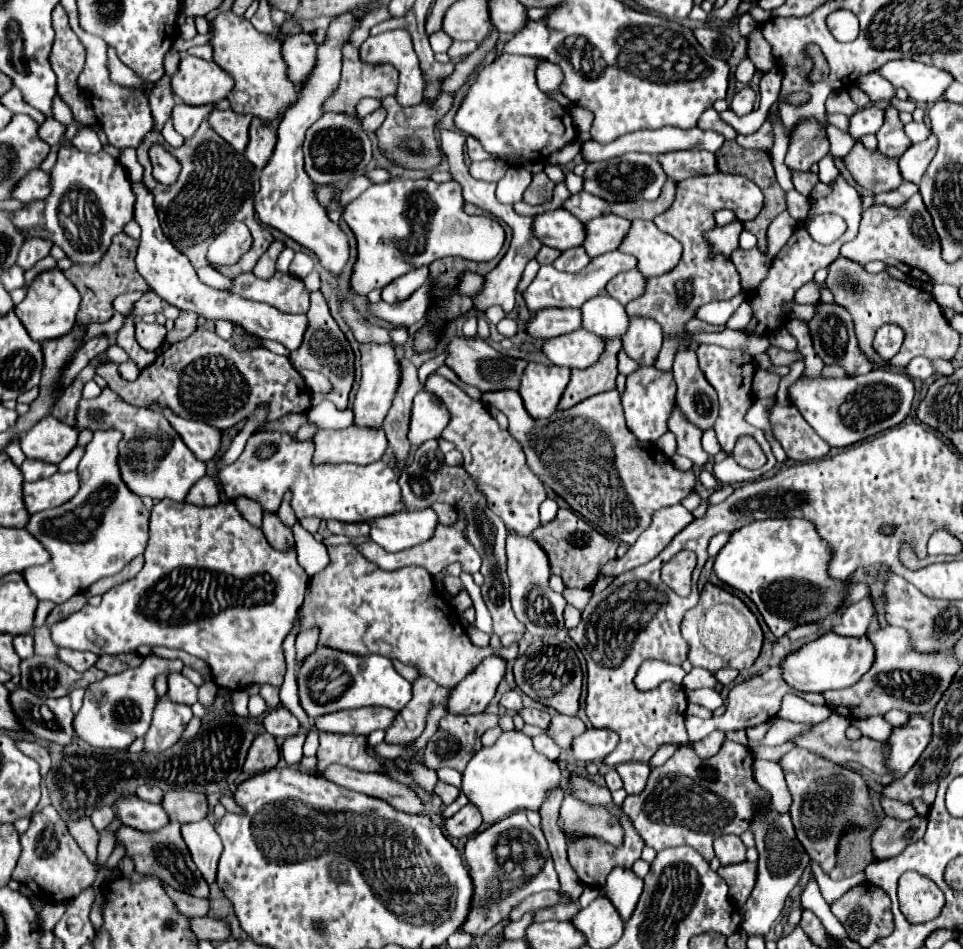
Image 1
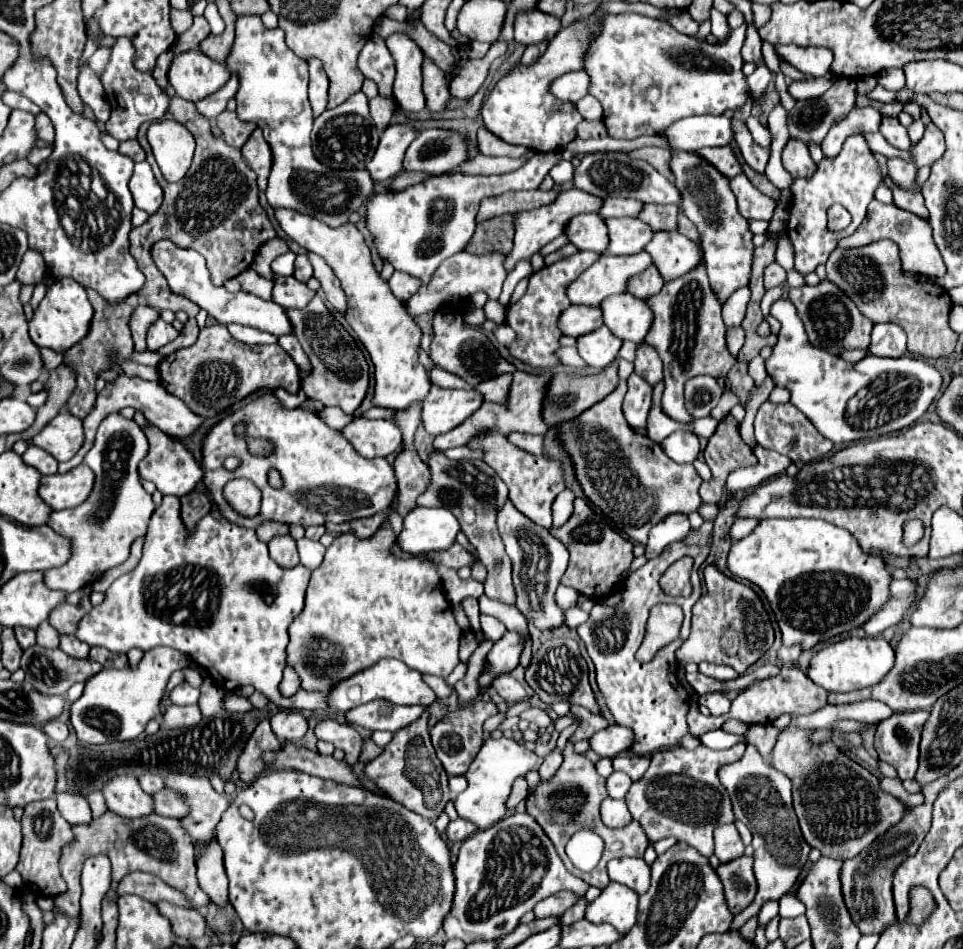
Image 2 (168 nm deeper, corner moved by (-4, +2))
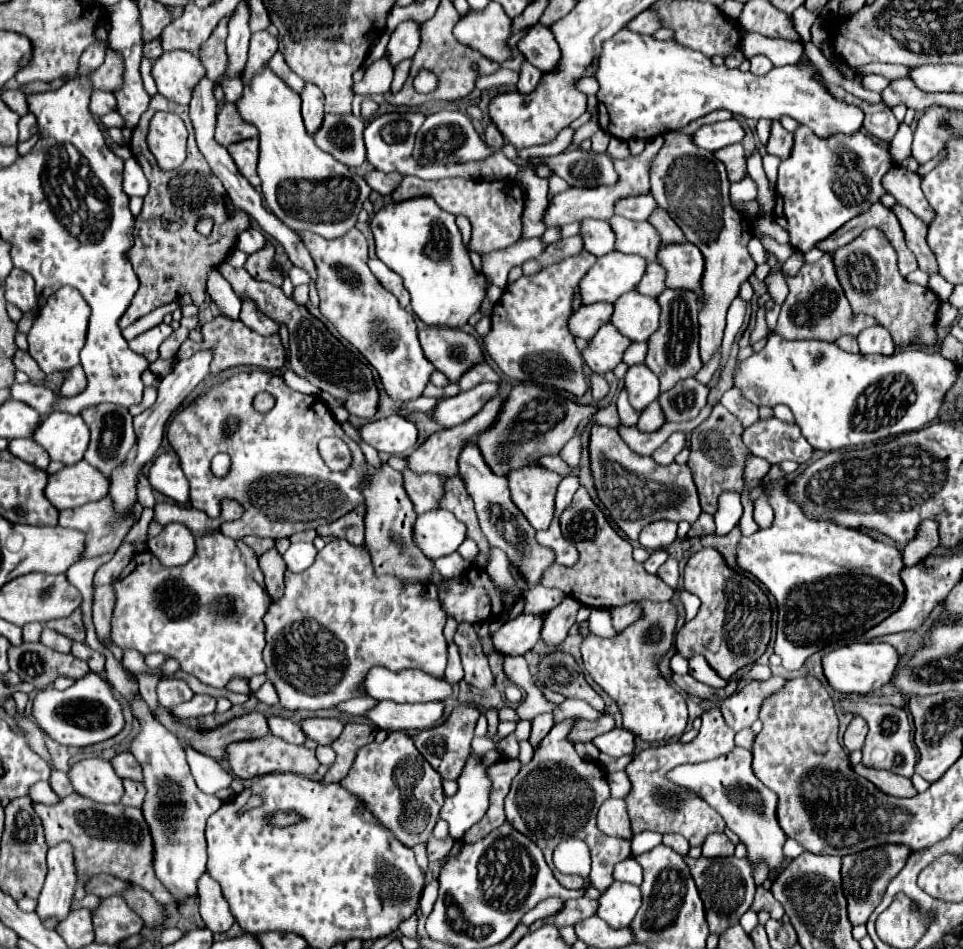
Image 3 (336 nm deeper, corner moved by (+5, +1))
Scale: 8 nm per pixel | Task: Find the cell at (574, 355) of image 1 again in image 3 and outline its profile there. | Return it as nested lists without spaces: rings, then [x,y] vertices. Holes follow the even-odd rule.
[[[607,323],[591,339],[591,345],[583,351],[583,359],[591,371],[605,375],[605,373],[613,371],[617,367],[617,363],[621,363],[623,353],[631,343],[633,341],[623,337],[615,329],[615,325]]]

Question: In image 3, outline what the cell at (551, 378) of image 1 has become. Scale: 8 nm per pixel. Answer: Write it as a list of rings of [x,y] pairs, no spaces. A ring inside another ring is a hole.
[[[503,391],[499,393],[499,397],[491,399],[475,417],[471,417],[469,421],[461,423],[461,425],[455,425],[455,427],[449,427],[449,429],[441,429],[437,433],[433,433],[423,445],[419,445],[409,457],[405,457],[407,461],[407,469],[421,475],[421,473],[435,473],[439,477],[455,477],[457,475],[457,457],[459,457],[459,451],[463,447],[463,443],[469,439],[469,437],[475,437],[479,435],[481,431],[485,431],[487,427],[491,427],[495,423],[495,417],[499,415],[499,407],[503,403],[505,395]]]

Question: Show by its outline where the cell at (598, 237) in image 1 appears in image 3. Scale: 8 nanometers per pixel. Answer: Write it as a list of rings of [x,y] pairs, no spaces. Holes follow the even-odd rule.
[[[613,215],[609,219],[609,225],[617,237],[617,251],[621,253],[633,253],[643,257],[645,261],[655,261],[657,251],[661,245],[661,237],[653,225],[647,221],[631,221],[623,219],[619,215]]]

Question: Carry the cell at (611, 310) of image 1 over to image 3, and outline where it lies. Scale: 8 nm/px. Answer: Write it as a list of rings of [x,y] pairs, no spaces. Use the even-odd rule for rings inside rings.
[[[639,291],[625,293],[615,303],[611,323],[631,341],[647,341],[659,327],[659,303]]]

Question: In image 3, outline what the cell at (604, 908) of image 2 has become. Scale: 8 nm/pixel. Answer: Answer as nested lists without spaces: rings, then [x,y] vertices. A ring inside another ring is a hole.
[[[615,881],[599,899],[597,915],[611,927],[627,927],[641,907],[641,889],[631,883]]]

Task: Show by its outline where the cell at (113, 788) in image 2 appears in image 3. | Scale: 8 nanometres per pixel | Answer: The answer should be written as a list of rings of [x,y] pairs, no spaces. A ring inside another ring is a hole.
[[[81,759],[69,767],[69,779],[77,793],[97,803],[119,803],[123,783],[105,759]]]

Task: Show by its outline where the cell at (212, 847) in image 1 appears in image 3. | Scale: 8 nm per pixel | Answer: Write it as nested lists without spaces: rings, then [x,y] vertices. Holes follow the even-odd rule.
[[[207,873],[199,879],[199,913],[213,933],[229,931],[235,921],[221,887]]]

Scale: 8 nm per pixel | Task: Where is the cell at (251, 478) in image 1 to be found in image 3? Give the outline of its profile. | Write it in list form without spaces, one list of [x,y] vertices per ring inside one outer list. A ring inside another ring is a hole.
[[[239,373],[207,389],[175,413],[167,429],[167,439],[177,451],[181,469],[191,483],[191,507],[205,511],[209,517],[221,515],[223,499],[233,499],[243,507],[239,519],[221,523],[221,533],[231,539],[243,539],[247,535],[271,539],[291,537],[293,533],[335,521],[363,503],[361,487],[367,463],[359,445],[343,433],[319,395],[293,391],[275,373]],[[261,391],[275,397],[275,407],[269,413],[257,413],[253,409],[253,399]],[[226,416],[237,419],[231,433],[224,427]],[[323,437],[339,437],[347,443],[353,453],[351,469],[337,473],[325,465],[317,451],[317,443]],[[217,453],[231,457],[231,467],[225,477],[215,477],[211,471],[211,459]]]

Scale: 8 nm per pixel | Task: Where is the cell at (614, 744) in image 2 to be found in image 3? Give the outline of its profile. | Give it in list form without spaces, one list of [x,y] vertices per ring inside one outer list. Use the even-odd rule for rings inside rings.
[[[615,727],[609,733],[603,733],[599,737],[593,739],[593,743],[597,745],[599,751],[613,755],[613,757],[621,757],[621,755],[631,755],[635,749],[635,735],[627,729],[619,729]]]

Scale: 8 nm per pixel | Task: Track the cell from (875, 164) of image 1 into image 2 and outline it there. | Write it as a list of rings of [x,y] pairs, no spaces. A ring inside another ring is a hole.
[[[886,176],[886,186],[894,192],[894,204],[902,210],[908,210],[912,214],[918,214],[918,216],[924,216],[928,218],[928,210],[926,210],[926,204],[924,204],[924,198],[920,192],[916,190],[904,190],[900,188],[898,184],[892,182],[890,176]]]

